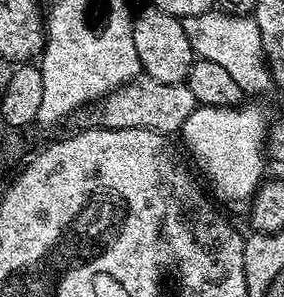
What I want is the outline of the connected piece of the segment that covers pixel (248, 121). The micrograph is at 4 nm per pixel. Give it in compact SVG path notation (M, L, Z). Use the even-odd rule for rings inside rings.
M242 103L228 109L227 107L197 105L191 111L191 115L188 116L187 121L183 123L179 137L185 140L185 145L189 148L190 155L197 160L197 165L201 168L202 173L200 173L200 176L202 178L205 176L209 180L210 186L208 185L208 188L218 202L230 201L233 205L239 204L240 201L245 201L244 203L252 202L253 194L256 193L257 188L261 186L263 180L263 174L261 174L261 153L263 157L263 142L267 137L265 113L259 106Z

